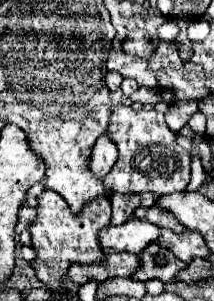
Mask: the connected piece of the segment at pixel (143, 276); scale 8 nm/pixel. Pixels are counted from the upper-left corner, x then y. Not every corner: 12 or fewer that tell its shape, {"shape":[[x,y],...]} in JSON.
{"shape":[[159,244],[139,254],[141,268],[133,278],[163,284],[185,270],[185,262],[173,258]]}

